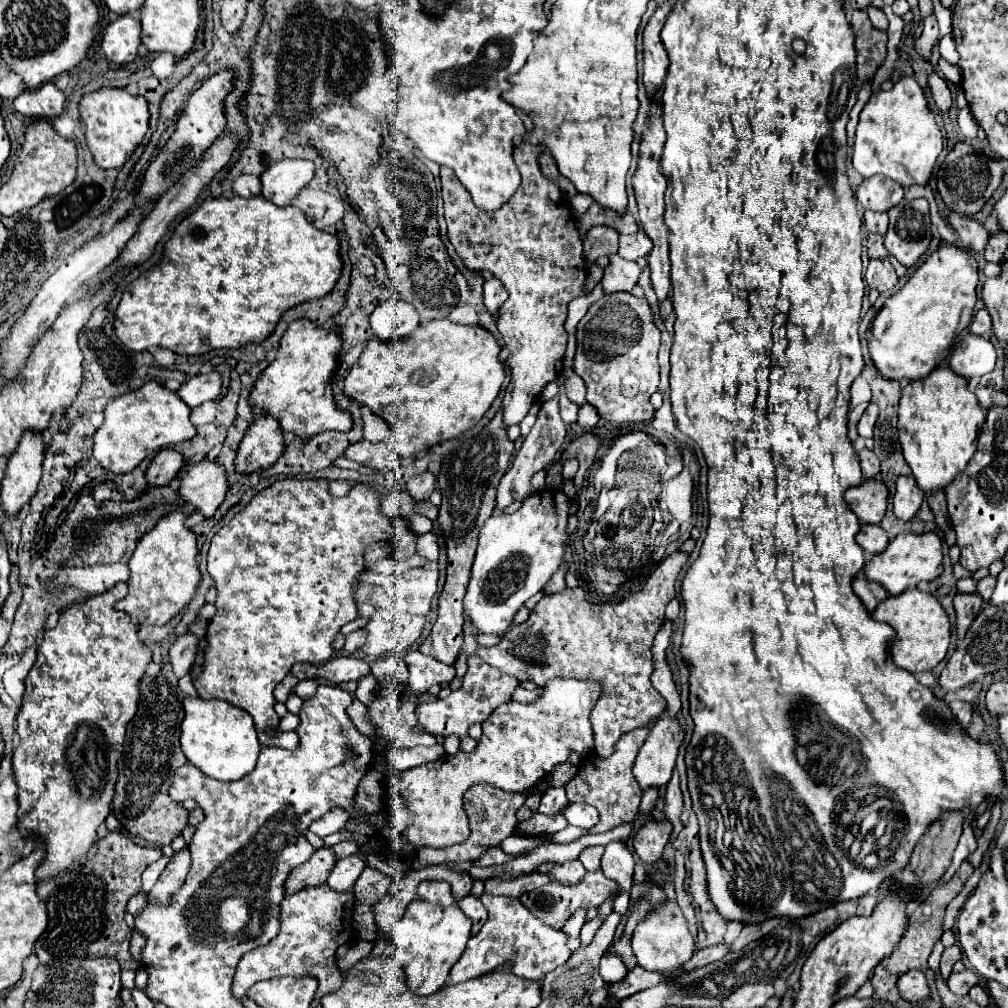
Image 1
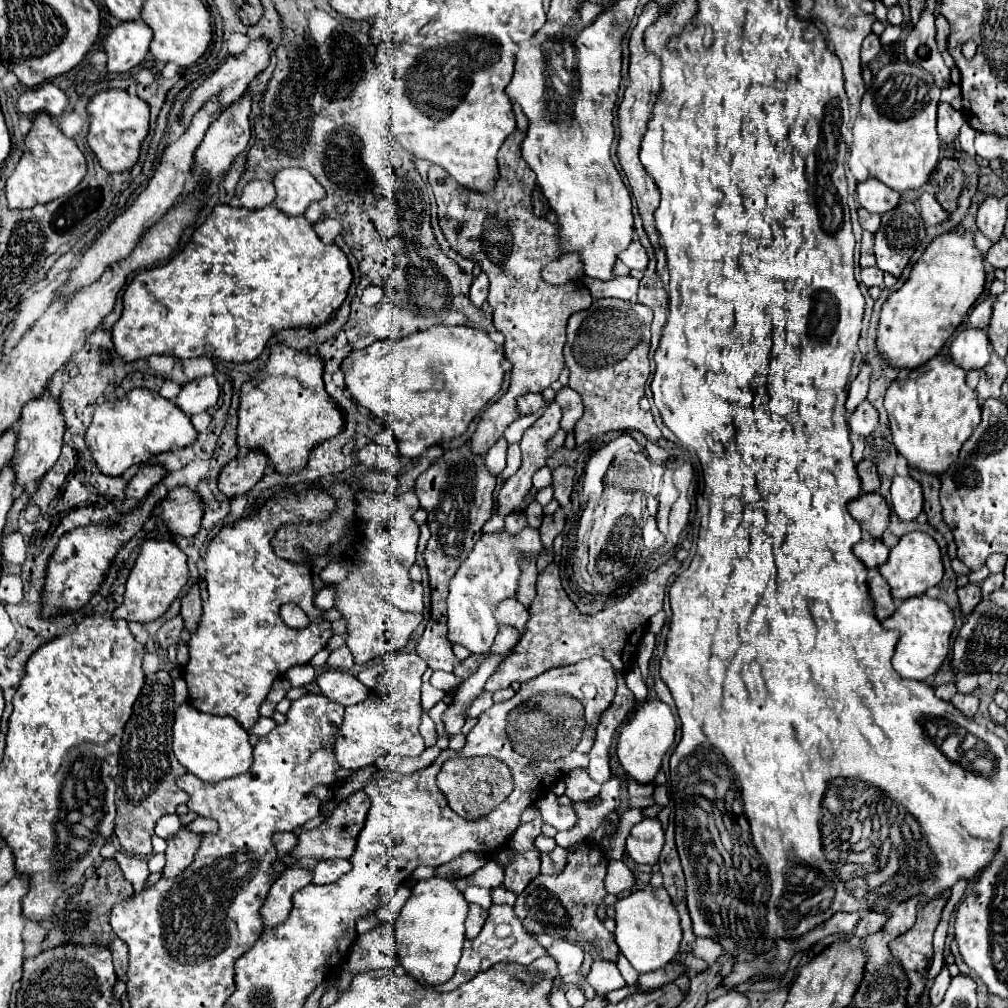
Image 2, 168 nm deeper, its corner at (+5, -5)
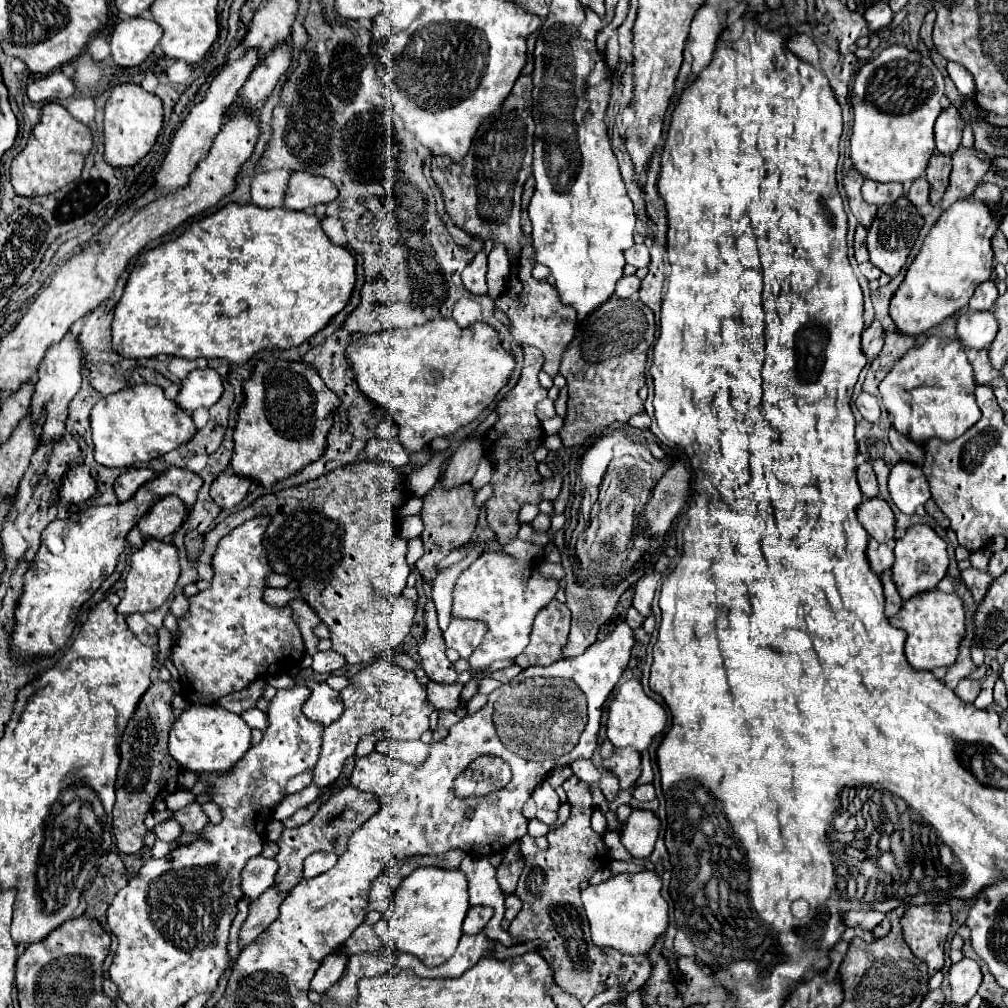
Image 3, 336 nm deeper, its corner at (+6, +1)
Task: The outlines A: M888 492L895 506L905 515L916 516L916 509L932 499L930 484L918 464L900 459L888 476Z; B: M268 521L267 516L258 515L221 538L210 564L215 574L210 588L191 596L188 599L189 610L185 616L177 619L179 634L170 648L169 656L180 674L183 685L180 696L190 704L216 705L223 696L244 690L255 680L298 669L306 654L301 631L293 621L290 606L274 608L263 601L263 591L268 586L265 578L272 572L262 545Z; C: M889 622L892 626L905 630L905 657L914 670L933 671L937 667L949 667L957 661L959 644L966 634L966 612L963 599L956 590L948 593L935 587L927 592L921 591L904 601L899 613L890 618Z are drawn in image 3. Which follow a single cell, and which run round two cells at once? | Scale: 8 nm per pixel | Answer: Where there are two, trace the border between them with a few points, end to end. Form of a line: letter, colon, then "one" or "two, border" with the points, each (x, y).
A: one
B: one
C: one

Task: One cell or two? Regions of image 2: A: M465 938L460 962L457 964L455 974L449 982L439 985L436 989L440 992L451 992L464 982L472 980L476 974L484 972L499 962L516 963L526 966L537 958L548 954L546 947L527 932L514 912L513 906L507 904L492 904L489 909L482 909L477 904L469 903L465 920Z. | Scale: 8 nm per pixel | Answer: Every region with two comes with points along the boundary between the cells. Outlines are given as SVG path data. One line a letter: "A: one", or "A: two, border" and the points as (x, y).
A: two, border (487, 909), (487, 916), (483, 926), (474, 937), (467, 939)

